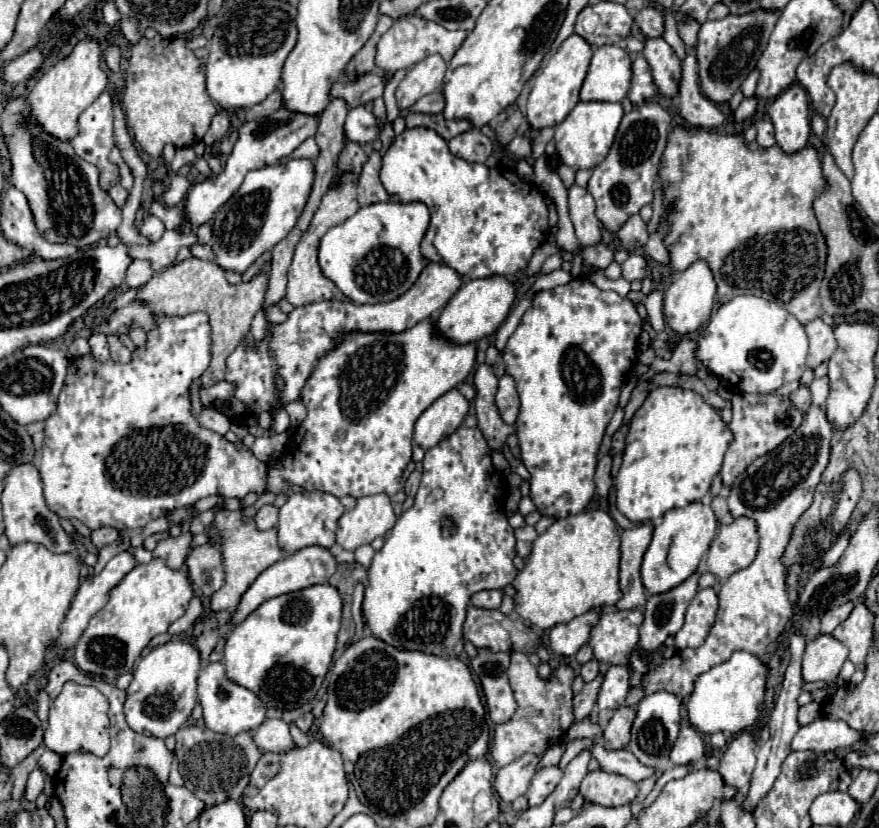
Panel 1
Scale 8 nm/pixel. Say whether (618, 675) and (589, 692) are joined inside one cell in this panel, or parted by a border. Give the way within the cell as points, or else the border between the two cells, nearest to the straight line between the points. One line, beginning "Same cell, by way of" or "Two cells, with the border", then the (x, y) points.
Two cells, with the border (596, 710), (598, 692), (600, 691), (600, 686), (603, 682), (603, 672)

